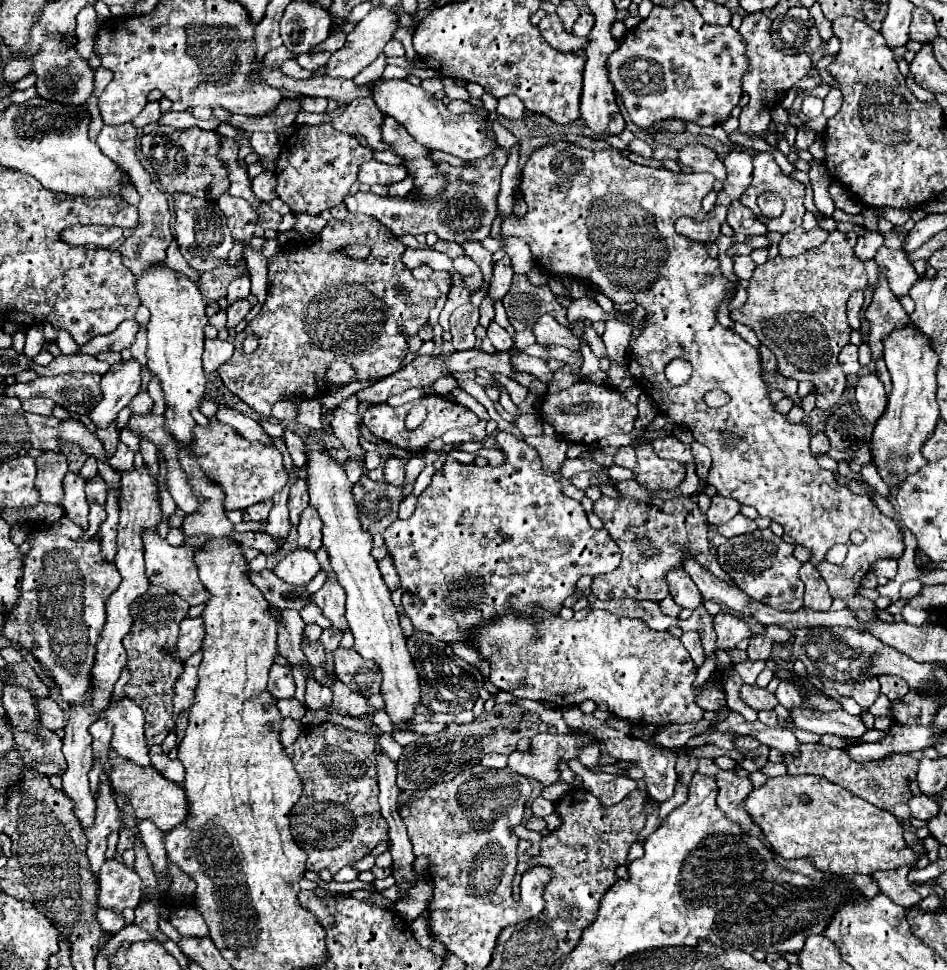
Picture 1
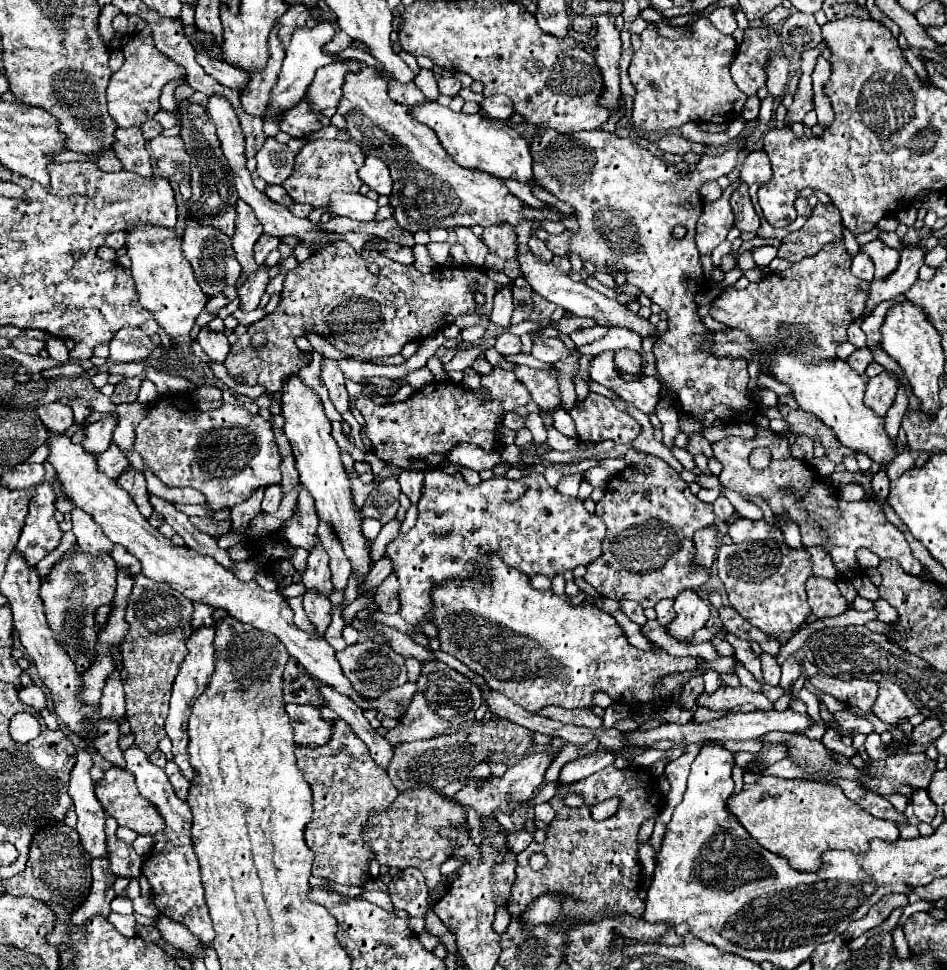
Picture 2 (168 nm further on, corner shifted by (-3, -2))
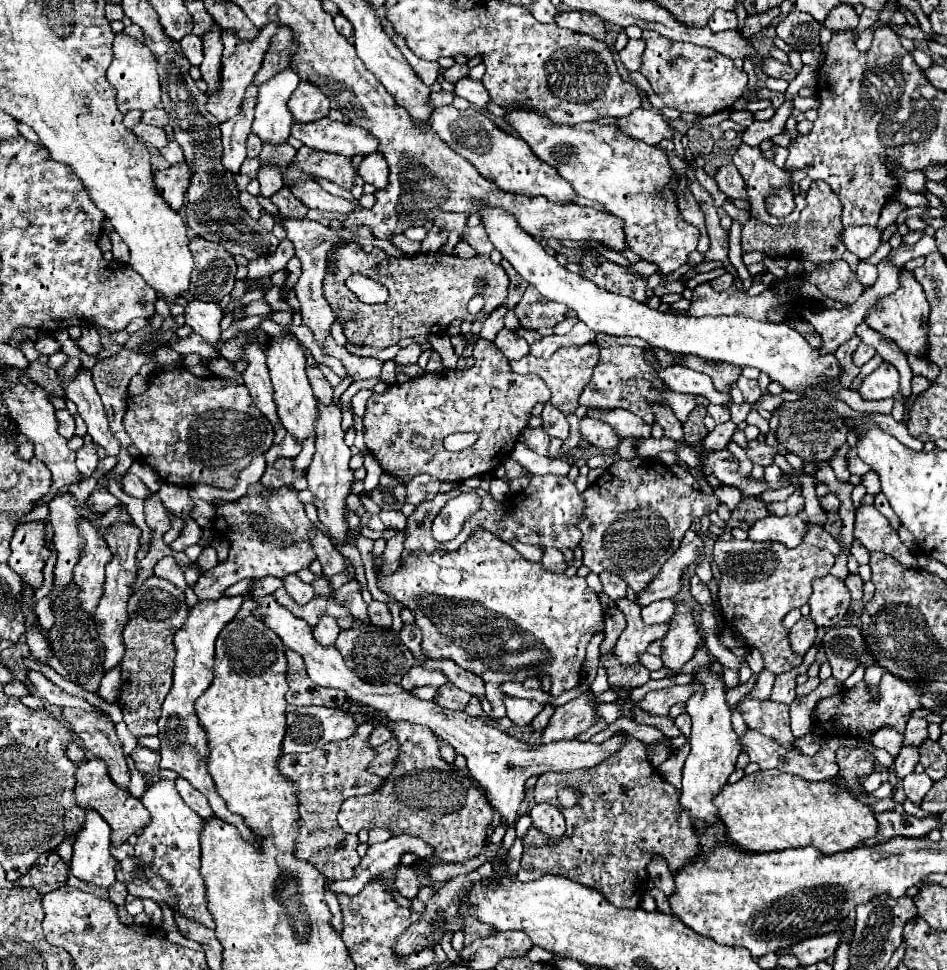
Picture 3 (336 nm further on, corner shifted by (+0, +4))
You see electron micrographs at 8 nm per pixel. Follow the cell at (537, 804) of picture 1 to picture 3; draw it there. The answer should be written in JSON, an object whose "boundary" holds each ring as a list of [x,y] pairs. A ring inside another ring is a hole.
{"boundary":[[[536,803],[530,811],[530,817],[532,817],[532,825],[544,829],[544,833],[548,833],[552,841],[564,835],[564,817],[556,807],[548,803]]]}

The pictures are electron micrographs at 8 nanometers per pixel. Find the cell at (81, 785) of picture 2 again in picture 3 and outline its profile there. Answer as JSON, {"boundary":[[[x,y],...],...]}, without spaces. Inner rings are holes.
{"boundary":[[[86,809],[86,819],[76,833],[71,873],[82,881],[108,889],[114,877],[114,857],[110,855],[110,827],[94,809]]]}

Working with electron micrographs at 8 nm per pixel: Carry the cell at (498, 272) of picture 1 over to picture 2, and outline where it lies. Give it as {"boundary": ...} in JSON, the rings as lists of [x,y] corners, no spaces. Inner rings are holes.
{"boundary":[[[507,285],[495,295],[491,321],[499,327],[507,327],[511,321],[511,313],[513,313],[513,297],[511,297],[511,285]]]}

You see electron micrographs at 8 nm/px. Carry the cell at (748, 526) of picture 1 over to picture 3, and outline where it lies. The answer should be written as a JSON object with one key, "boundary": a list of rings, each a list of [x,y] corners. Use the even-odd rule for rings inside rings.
{"boundary":[[[764,517],[748,527],[748,539],[752,541],[782,541],[788,547],[796,547],[802,541],[806,523],[802,517]]]}

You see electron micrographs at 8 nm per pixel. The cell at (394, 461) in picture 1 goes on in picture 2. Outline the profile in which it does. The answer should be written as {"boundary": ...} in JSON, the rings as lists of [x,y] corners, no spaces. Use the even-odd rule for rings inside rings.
{"boundary":[[[401,471],[399,483],[401,483],[401,491],[411,499],[413,505],[417,505],[417,501],[421,499],[421,491],[423,491],[423,473],[421,471]]]}

